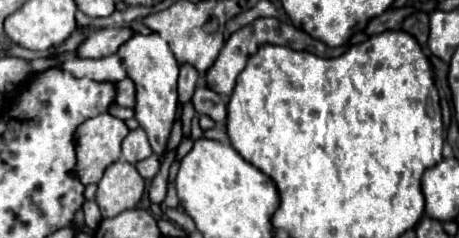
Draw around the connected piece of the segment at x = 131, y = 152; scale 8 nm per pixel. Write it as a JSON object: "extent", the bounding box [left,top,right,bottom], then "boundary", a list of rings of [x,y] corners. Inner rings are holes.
{"extent":[122,128,152,164],"boundary":[[[142,128],[132,130],[122,142],[122,158],[130,164],[136,164],[148,156],[152,156],[152,148],[150,148],[146,132]]]}

